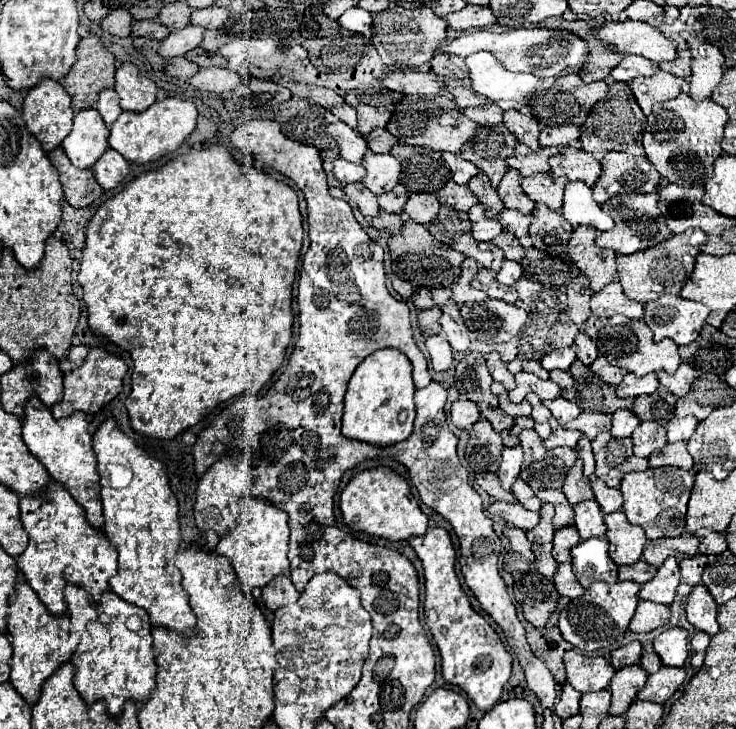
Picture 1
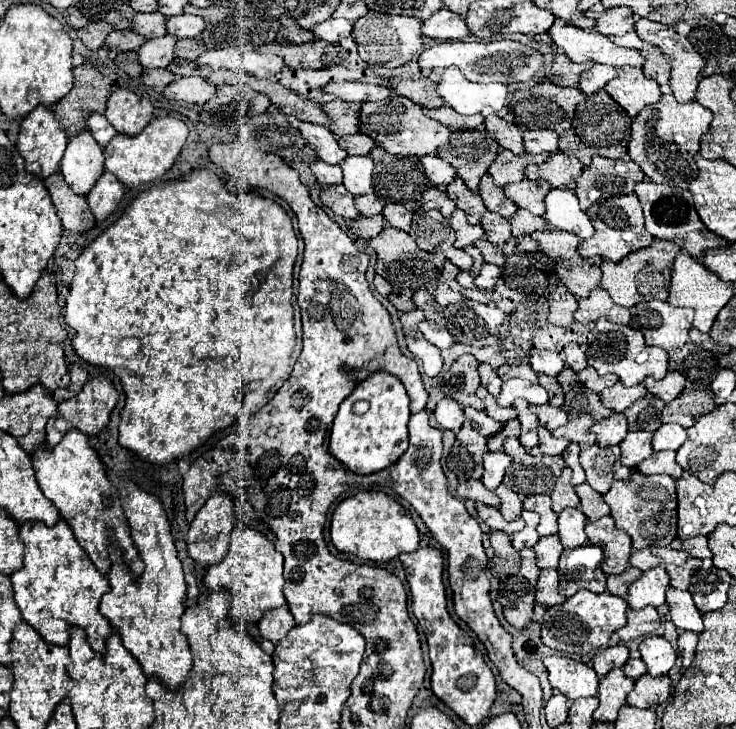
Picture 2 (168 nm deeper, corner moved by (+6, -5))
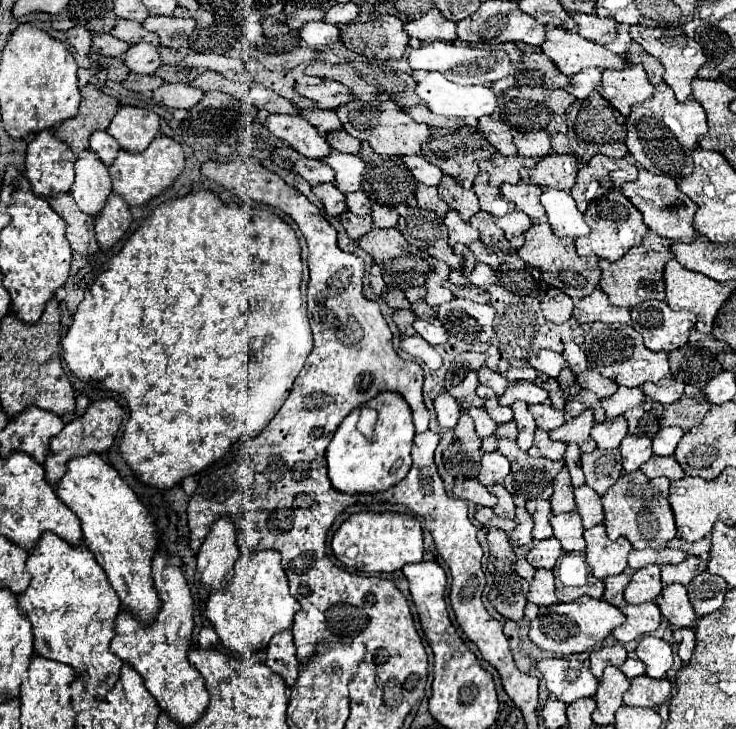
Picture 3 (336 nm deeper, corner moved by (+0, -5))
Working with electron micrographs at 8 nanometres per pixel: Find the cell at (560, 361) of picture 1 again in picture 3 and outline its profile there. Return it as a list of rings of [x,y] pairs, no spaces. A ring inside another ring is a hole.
[[[540,350],[540,352],[536,352],[536,354],[532,354],[532,356],[528,358],[528,364],[530,364],[532,368],[536,368],[538,372],[550,376],[550,378],[556,378],[556,376],[560,374],[560,370],[562,370],[564,360],[562,360],[562,356],[560,356],[558,352]]]

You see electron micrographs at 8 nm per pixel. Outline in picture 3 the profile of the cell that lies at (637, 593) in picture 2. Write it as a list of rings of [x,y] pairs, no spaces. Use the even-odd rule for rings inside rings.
[[[656,564],[644,566],[634,576],[630,578],[626,590],[624,590],[624,600],[630,604],[642,604],[642,602],[652,602],[658,598],[662,592],[662,582],[660,582],[660,568]]]

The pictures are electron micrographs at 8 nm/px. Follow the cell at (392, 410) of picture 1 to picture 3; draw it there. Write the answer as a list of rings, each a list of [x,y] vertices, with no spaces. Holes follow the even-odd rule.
[[[382,392],[374,400],[370,400],[368,406],[378,412],[378,422],[376,422],[372,438],[368,440],[356,430],[358,412],[354,410],[340,424],[332,442],[326,448],[328,478],[332,482],[332,488],[342,494],[384,492],[384,490],[396,486],[400,480],[404,480],[412,466],[410,450],[412,450],[412,442],[414,442],[414,424],[412,424],[410,406],[396,392]]]

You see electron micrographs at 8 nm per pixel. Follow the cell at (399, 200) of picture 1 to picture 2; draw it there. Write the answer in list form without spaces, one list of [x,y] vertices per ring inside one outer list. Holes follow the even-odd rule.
[[[364,194],[364,196],[356,198],[356,206],[364,216],[376,216],[376,214],[382,214],[384,200],[376,194]]]

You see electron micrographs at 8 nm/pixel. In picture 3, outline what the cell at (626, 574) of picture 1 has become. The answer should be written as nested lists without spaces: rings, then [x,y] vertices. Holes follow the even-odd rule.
[[[622,572],[622,574],[618,574],[618,576],[608,576],[606,580],[604,580],[604,600],[608,602],[608,604],[612,604],[612,606],[620,606],[622,604],[622,600],[624,600],[624,596],[622,596],[622,592],[624,592],[624,586],[630,582],[630,572]]]

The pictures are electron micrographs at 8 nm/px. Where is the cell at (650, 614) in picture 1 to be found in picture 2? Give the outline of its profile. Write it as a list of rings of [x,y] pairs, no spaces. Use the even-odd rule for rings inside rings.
[[[646,606],[642,610],[628,608],[626,616],[628,616],[626,626],[618,630],[618,636],[624,642],[636,640],[636,638],[642,638],[642,636],[650,636],[660,626],[660,616],[658,616],[658,610],[654,606]]]

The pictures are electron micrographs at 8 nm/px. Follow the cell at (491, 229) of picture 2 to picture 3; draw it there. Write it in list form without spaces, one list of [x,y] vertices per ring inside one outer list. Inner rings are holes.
[[[478,212],[470,218],[470,224],[480,232],[480,240],[486,246],[494,246],[496,242],[500,242],[504,238],[504,232],[496,226],[494,218],[488,212]]]

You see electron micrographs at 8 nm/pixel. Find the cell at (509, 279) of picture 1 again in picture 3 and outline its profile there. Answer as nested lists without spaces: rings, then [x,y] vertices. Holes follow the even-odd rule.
[[[476,264],[474,270],[466,278],[474,286],[488,286],[488,284],[496,284],[498,282],[496,272],[492,268],[488,268],[486,264]]]

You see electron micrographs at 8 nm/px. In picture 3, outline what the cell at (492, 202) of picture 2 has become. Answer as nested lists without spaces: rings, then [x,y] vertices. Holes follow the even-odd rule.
[[[480,172],[474,180],[474,186],[472,190],[476,192],[478,196],[478,202],[480,202],[480,210],[492,214],[492,216],[504,216],[508,212],[514,212],[516,206],[512,206],[510,200],[506,200],[498,188],[492,188],[488,184],[488,174],[486,172]]]

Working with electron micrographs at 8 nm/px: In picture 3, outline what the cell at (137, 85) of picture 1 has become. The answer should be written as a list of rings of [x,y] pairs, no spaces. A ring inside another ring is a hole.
[[[122,106],[108,126],[108,134],[116,138],[122,150],[142,152],[158,136],[160,118],[152,110]]]

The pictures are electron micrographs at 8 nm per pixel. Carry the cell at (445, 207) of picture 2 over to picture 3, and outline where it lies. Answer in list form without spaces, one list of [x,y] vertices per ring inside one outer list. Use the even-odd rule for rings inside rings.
[[[418,184],[418,186],[416,186],[416,200],[418,200],[418,206],[420,206],[420,208],[432,210],[432,212],[436,212],[440,218],[448,212],[448,204],[440,200],[436,188]]]

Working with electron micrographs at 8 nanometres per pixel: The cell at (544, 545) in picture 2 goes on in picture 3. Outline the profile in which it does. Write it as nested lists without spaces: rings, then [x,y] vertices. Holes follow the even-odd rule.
[[[546,538],[546,540],[532,544],[532,548],[528,552],[528,564],[532,564],[534,568],[552,570],[560,556],[562,556],[560,542],[556,542],[556,538]]]

